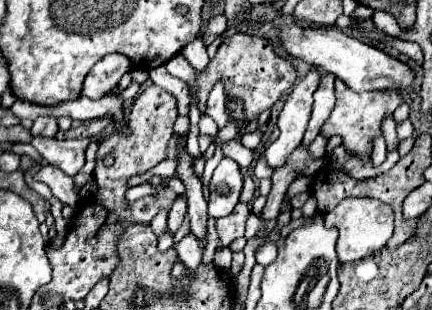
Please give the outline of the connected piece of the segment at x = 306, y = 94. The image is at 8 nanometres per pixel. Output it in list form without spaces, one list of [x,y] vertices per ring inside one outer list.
[[[311,70],[303,80],[299,80],[293,86],[277,120],[281,134],[265,150],[265,158],[271,168],[281,168],[287,156],[301,144],[303,134],[307,130],[307,122],[311,118],[311,110],[313,110],[313,92],[317,88],[319,88],[317,70]]]

